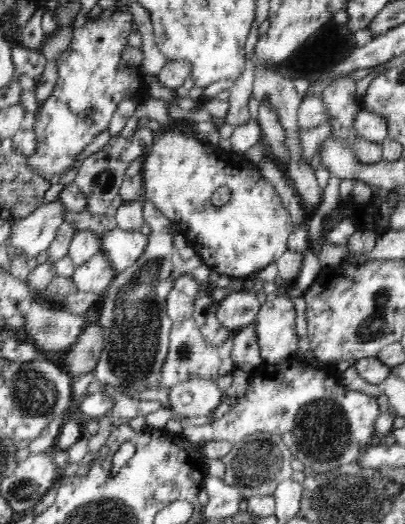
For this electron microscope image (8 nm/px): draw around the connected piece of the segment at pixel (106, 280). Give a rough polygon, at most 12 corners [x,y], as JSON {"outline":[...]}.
{"outline":[[99,249],[75,268],[73,289],[102,295],[116,273]]}

